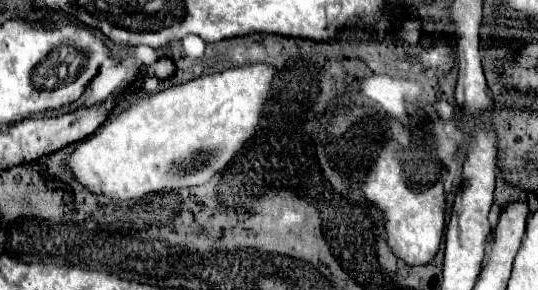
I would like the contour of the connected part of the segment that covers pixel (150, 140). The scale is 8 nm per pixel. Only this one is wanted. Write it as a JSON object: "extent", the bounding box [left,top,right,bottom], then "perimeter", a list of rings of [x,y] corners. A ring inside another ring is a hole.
{"extent":[67,64,275,200],"perimeter":[[[251,64],[201,76],[185,84],[165,88],[157,94],[137,96],[127,110],[97,128],[99,132],[93,132],[85,140],[77,142],[75,150],[67,158],[67,164],[75,178],[91,192],[119,200],[135,200],[151,192],[169,192],[205,184],[215,172],[223,170],[235,152],[241,150],[241,146],[253,136],[259,124],[261,106],[269,96],[273,74],[275,68],[269,64]]]}

